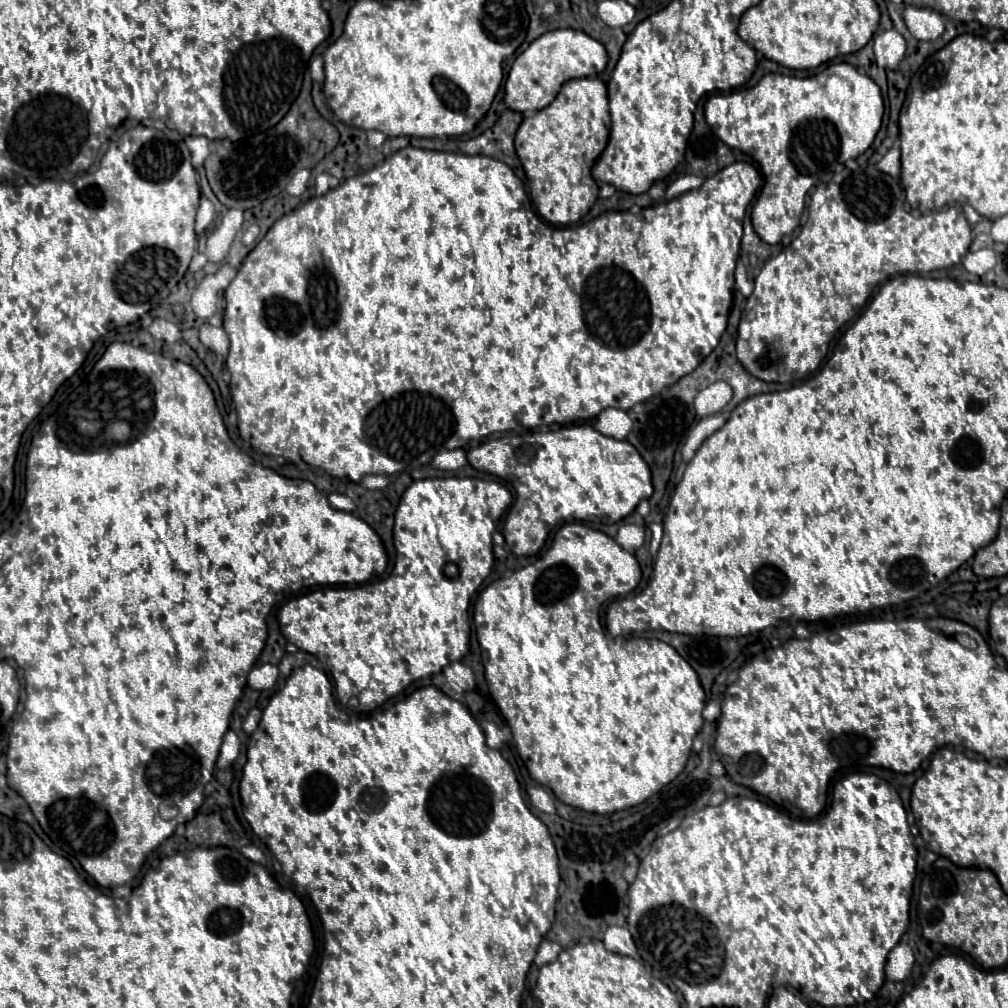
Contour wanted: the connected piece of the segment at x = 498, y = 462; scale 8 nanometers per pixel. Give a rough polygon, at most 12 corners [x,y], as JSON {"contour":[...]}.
{"contour":[[589,424],[485,440],[473,468],[513,484],[503,536],[533,556],[569,522],[651,498],[629,442]]}

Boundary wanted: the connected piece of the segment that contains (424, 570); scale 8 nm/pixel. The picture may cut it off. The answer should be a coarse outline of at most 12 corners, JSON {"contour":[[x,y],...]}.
{"contour":[[413,482],[381,582],[281,632],[368,713],[469,652],[500,482]]}

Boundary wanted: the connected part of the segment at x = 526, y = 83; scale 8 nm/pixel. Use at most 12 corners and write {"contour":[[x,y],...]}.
{"contour":[[553,30],[519,54],[505,82],[515,112],[549,106],[567,80],[609,56],[581,30]]}

